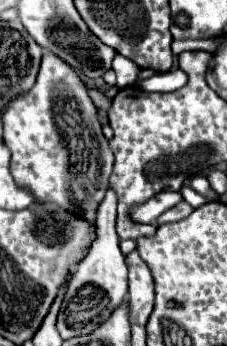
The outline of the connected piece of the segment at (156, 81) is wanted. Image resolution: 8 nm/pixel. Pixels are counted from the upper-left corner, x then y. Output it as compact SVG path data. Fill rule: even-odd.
M170 70L166 74L154 74L148 80L140 82L146 92L172 92L186 84L186 74L182 70Z

